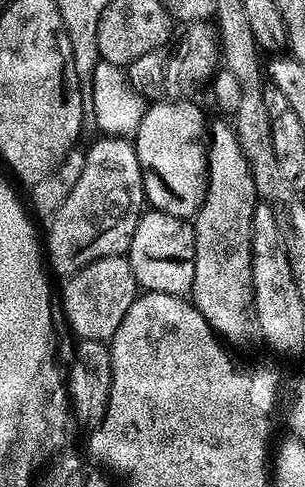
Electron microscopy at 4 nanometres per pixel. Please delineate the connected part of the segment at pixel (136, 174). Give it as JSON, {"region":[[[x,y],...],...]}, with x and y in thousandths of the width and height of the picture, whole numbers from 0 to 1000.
{"region":[[[334,279],[282,308],[275,355],[236,386],[223,411],[161,450],[164,483],[148,483],[144,513],[157,524],[161,544],[207,567],[259,561],[282,546],[341,528],[410,524],[433,501],[446,460],[472,437],[472,400],[466,394],[466,347],[443,294],[413,279]]]}

